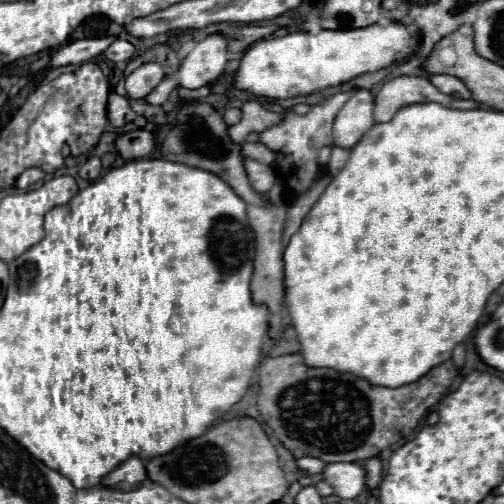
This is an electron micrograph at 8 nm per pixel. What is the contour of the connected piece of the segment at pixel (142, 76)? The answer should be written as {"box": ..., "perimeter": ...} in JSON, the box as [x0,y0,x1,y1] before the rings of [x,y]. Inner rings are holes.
{"box":[126,62,166,100],"perimeter":[[[148,62],[136,68],[130,76],[126,76],[126,92],[132,100],[144,100],[162,80],[166,72],[160,64]]]}

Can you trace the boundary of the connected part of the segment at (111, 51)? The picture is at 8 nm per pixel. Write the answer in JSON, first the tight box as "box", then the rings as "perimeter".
{"box":[102,40,134,62],"perimeter":[[[114,40],[108,48],[106,48],[106,52],[102,54],[108,62],[124,62],[124,60],[130,60],[132,58],[132,54],[134,54],[134,46],[130,44],[130,42],[126,42],[126,40]]]}

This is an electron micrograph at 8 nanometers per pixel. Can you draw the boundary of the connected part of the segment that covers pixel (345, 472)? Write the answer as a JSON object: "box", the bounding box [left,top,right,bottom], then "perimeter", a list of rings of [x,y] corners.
{"box":[322,462,366,498],"perimeter":[[[356,462],[328,464],[322,476],[340,498],[358,498],[366,488],[366,470]]]}

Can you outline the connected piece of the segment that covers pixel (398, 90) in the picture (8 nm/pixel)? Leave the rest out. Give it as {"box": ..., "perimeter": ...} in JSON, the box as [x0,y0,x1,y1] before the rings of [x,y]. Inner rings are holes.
{"box":[374,76,478,122],"perimeter":[[[398,76],[392,78],[382,86],[382,90],[376,94],[374,100],[374,120],[376,122],[388,122],[394,118],[394,114],[410,104],[418,102],[438,102],[448,108],[458,110],[474,110],[478,108],[478,102],[474,100],[460,100],[448,94],[442,94],[428,78],[422,76]]]}

